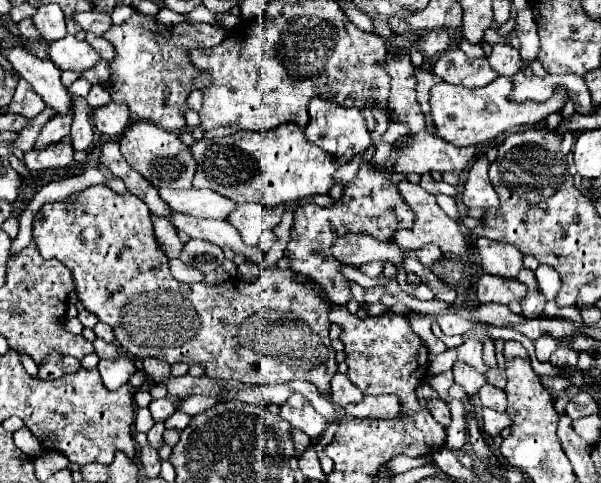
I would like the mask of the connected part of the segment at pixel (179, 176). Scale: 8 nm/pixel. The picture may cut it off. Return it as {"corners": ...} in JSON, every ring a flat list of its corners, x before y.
{"corners":[[134,122,128,126,120,138,120,150,152,186,156,188,192,188,192,178,196,174,196,160,190,154,190,148,178,138,176,132,168,132,150,122]]}

